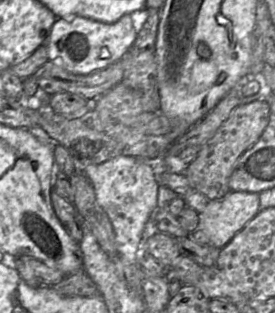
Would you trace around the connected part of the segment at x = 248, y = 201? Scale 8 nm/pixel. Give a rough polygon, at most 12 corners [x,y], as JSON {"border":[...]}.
{"border":[[259,194],[208,201],[197,229],[221,249],[259,211]]}

